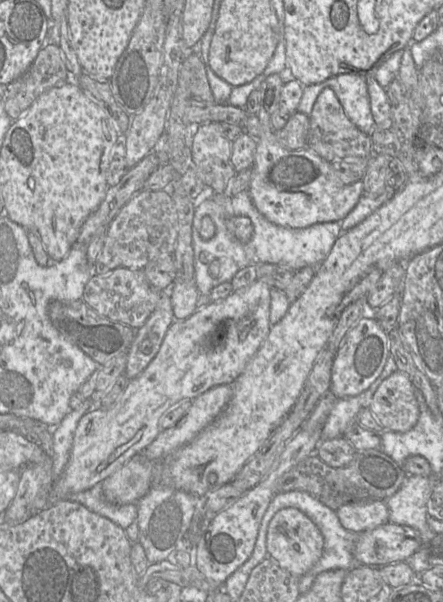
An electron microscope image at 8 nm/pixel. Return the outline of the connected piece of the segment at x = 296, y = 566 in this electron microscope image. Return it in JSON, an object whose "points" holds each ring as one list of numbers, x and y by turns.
{"points":[[288,507,279,510,269,522,266,544,268,557,299,578,322,556,324,538,319,528,307,515,299,509]]}

